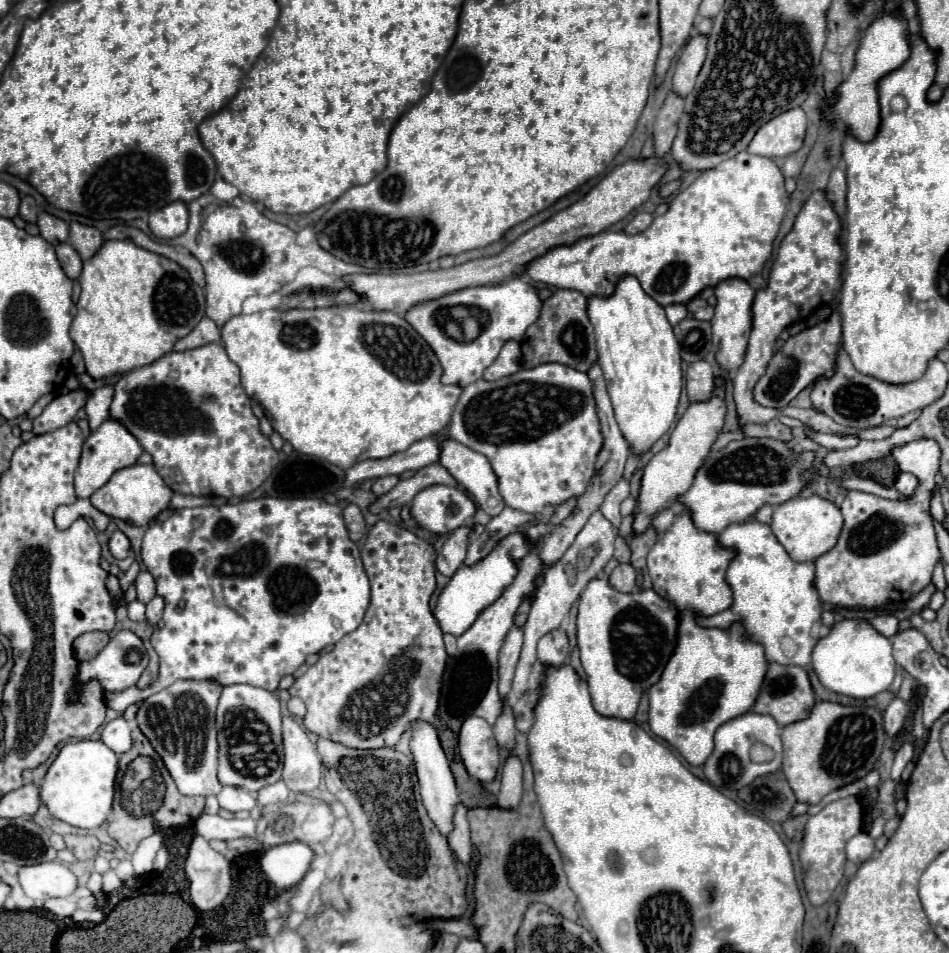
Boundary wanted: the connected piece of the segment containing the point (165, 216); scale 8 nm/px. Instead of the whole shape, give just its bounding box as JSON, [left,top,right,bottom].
[150,202,188,240]

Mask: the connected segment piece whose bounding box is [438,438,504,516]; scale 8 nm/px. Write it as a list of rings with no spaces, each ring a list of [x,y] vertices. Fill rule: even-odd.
[[[454,438],[440,440],[440,460],[438,460],[458,484],[474,494],[480,508],[498,516],[504,510],[504,500],[496,486],[496,476],[490,468],[490,462],[480,452],[456,442]]]

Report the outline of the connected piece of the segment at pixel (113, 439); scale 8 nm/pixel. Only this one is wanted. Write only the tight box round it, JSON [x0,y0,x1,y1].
[74,420,142,498]

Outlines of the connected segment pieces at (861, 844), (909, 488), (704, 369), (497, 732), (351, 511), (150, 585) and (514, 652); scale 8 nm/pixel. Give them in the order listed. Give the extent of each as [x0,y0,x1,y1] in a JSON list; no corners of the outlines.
[[846,832,874,864],[894,472,916,496],[686,360,714,402],[494,702,516,748],[344,504,366,542],[136,570,156,604],[500,602,528,698]]

